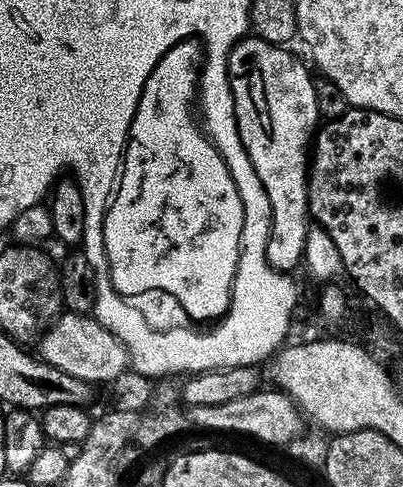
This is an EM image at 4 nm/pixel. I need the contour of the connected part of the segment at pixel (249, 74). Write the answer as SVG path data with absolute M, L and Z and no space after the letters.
M244 36L232 46L227 58L230 101L235 106L239 144L245 148L261 180L271 219L271 229L267 231L266 258L280 273L294 271L293 268L303 260L309 225L309 147L321 122L312 71L306 61L303 63L301 59L294 58L289 51L287 46L274 46L272 42Z

